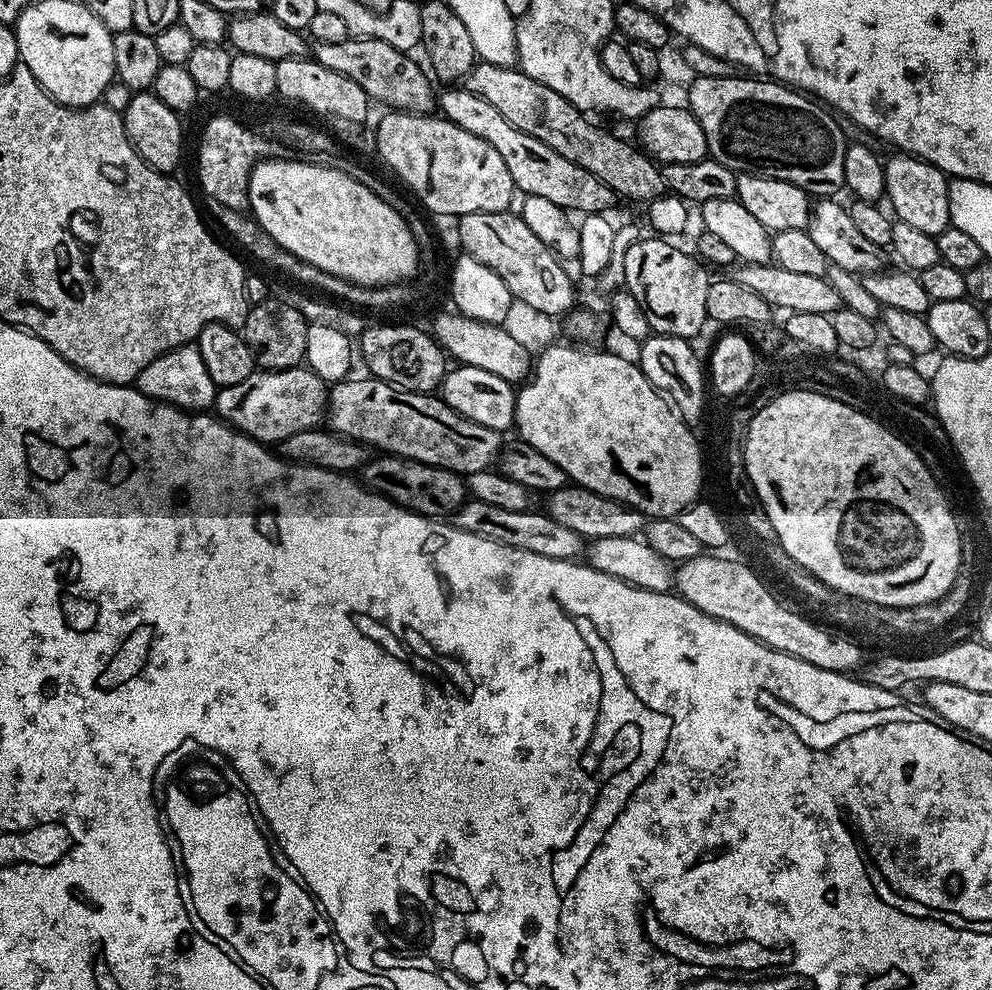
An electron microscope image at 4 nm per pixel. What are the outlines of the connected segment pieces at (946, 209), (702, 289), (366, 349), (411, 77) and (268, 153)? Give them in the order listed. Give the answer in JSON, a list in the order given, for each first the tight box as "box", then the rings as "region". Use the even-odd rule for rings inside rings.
[{"box":[884,154,952,237],"region":[[[892,154],[896,156],[887,157],[884,173],[886,174],[886,190],[884,195],[887,203],[892,203],[891,211],[896,220],[910,222],[910,226],[915,226],[917,230],[922,230],[922,234],[930,234],[937,237],[950,227],[952,219],[950,218],[950,198],[948,197],[949,177],[944,175],[942,170],[938,170],[933,164],[928,164],[920,159],[919,156],[910,156],[907,154]]]},{"box":[624,238,710,338],"region":[[[644,238],[636,239],[626,250],[624,259],[624,284],[626,291],[634,294],[642,306],[642,310],[648,319],[648,327],[653,333],[661,336],[682,336],[685,338],[695,338],[700,330],[709,323],[708,311],[706,310],[706,294],[710,283],[710,275],[699,264],[701,261],[695,255],[687,256],[680,248],[675,248],[675,243],[664,238]]]},{"box":[358,324,450,394],"region":[[[372,324],[360,336],[358,340],[358,356],[364,359],[364,364],[369,368],[371,375],[377,380],[386,382],[394,388],[402,388],[406,392],[422,392],[432,394],[439,389],[444,381],[444,373],[448,371],[450,364],[446,359],[446,353],[436,342],[431,331],[415,328],[412,324]]]},{"box":[314,38,437,114],"region":[[[349,38],[346,42],[322,42],[315,45],[314,59],[326,66],[326,70],[346,74],[350,82],[358,82],[358,86],[366,90],[369,101],[382,103],[389,109],[428,114],[437,107],[437,93],[432,93],[433,81],[423,73],[409,53],[400,52],[381,40]]]},{"box":[196,116,272,212],"region":[[[216,116],[200,136],[200,153],[196,156],[200,188],[209,196],[209,201],[244,212],[248,208],[248,179],[252,169],[265,158],[272,158],[272,148],[268,148],[264,134],[251,132],[246,125],[228,116]]]}]

